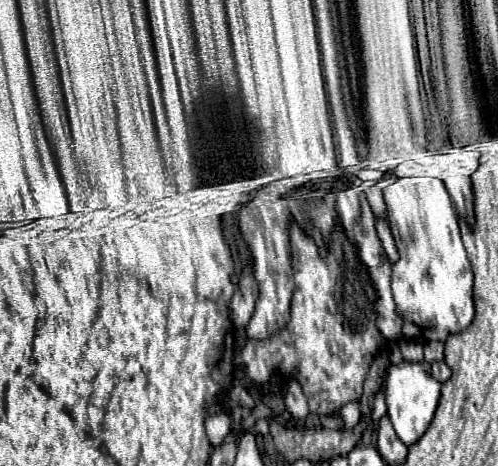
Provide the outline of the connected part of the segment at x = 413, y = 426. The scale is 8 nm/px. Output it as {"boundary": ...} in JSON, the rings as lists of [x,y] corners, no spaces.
{"boundary":[[[401,362],[389,368],[385,382],[387,416],[393,422],[393,428],[397,436],[403,440],[403,444],[409,446],[425,434],[437,410],[439,398],[441,398],[441,384],[431,374],[427,374],[427,362]]]}

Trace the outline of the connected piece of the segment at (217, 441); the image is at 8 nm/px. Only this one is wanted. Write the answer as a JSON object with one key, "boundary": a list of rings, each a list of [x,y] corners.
{"boundary":[[[213,414],[207,416],[205,420],[205,428],[207,428],[207,436],[211,440],[213,446],[221,446],[227,438],[227,434],[231,432],[231,418],[227,414]]]}

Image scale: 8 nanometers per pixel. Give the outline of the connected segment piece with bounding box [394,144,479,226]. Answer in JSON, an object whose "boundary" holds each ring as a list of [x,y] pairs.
{"boundary":[[[450,144],[443,146],[437,152],[428,152],[428,149],[419,150],[416,153],[419,156],[407,162],[400,163],[395,169],[394,174],[398,178],[403,177],[420,177],[435,176],[439,180],[443,180],[453,206],[457,210],[457,216],[467,224],[473,226],[475,224],[475,212],[473,212],[473,188],[471,188],[471,174],[477,170],[479,166],[479,152],[469,152],[463,148],[454,148]]]}

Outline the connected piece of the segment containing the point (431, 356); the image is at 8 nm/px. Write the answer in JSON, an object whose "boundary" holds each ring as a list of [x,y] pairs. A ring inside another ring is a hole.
{"boundary":[[[427,342],[427,344],[425,344],[425,356],[423,356],[423,360],[429,360],[429,366],[431,366],[431,362],[443,359],[444,359],[444,343]]]}

